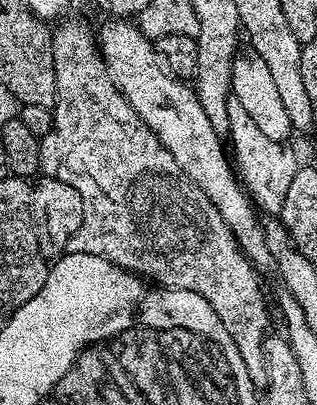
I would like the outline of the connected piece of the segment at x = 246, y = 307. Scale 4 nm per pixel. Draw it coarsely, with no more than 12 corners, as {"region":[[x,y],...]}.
{"region":[[53,30],[68,253],[203,296],[269,379],[258,267],[119,92]]}

